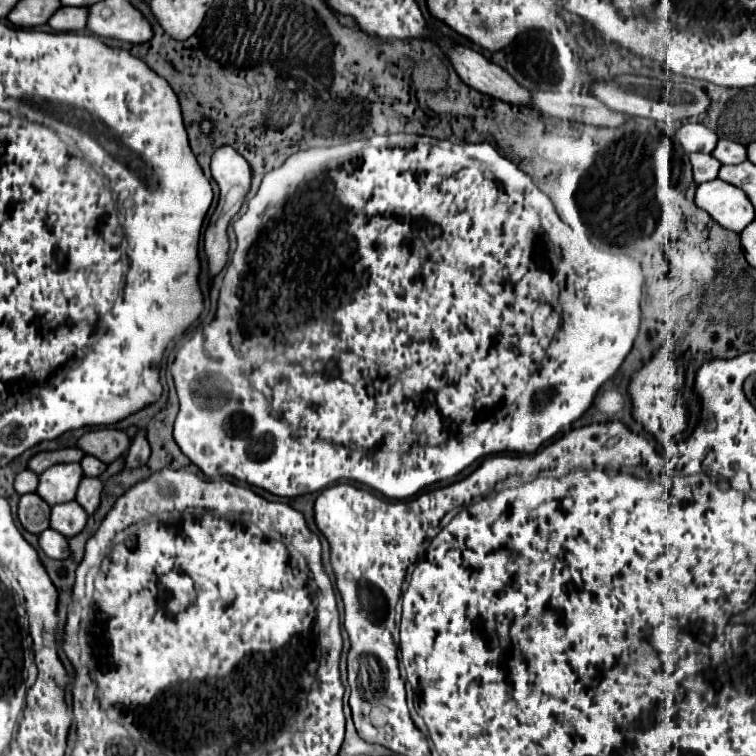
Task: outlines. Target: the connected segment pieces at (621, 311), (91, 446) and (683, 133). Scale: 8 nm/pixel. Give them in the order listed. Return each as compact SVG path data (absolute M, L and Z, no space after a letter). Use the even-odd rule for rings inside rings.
M391 134L375 136L371 140L355 140L333 148L301 150L283 166L265 174L259 192L249 202L249 210L235 222L235 234L237 250L227 266L227 278L219 294L215 320L185 338L170 366L181 406L173 436L181 452L205 476L231 477L283 498L319 492L339 480L351 480L365 484L387 498L403 500L415 496L433 482L457 476L477 458L499 452L531 454L543 442L571 426L591 406L599 386L617 372L633 348L639 330L639 300L643 286L641 266L625 254L611 254L609 248L605 250L595 244L591 232L587 235L585 226L573 230L561 222L549 196L543 194L511 160L503 158L485 142L451 144L449 140L417 134ZM549 250L559 250L559 264L555 264ZM289 334L293 336L295 346L285 346ZM231 354L239 358L239 366L245 370L241 378L233 378L233 390L225 378L229 370L229 364L225 362L229 362ZM501 410L505 410L505 418L493 418L493 414L501 414Z
M109 428L93 430L79 440L79 448L85 450L85 454L91 454L105 464L111 464L117 458L121 458L129 450L129 446L131 440L125 432L109 430Z
M689 122L683 124L677 132L677 138L681 142L681 146L685 148L685 152L705 152L711 154L717 146L717 134L713 130L709 130L707 126L699 124L699 122Z

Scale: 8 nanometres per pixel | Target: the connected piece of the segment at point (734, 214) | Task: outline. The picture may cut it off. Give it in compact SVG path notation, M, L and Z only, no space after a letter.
M713 180L697 186L695 204L721 224L733 232L741 232L749 222L755 220L753 204L741 188L725 184L723 180Z

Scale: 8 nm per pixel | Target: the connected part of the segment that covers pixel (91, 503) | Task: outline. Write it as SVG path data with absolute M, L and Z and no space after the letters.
M83 478L75 500L87 510L87 514L93 514L101 504L101 492L103 492L103 482L99 478Z

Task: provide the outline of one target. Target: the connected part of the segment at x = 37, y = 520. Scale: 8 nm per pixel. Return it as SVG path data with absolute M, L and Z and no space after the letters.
M25 494L19 502L19 522L31 534L41 534L49 528L51 506L37 494Z

